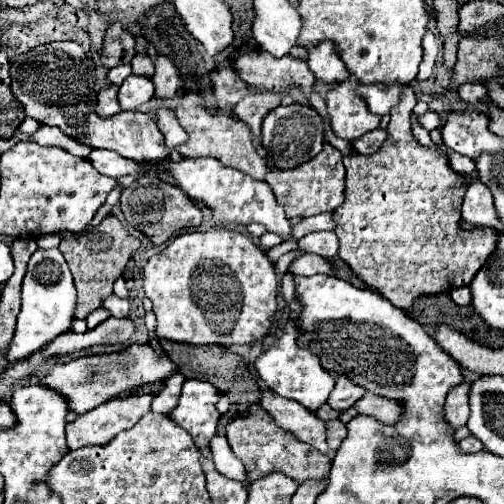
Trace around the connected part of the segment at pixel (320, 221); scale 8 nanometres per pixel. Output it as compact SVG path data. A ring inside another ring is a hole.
M315 214L315 216L309 216L309 218L303 218L299 224L293 226L293 232L295 232L295 238L303 238L311 232L319 232L319 230L335 230L335 220L331 214Z

